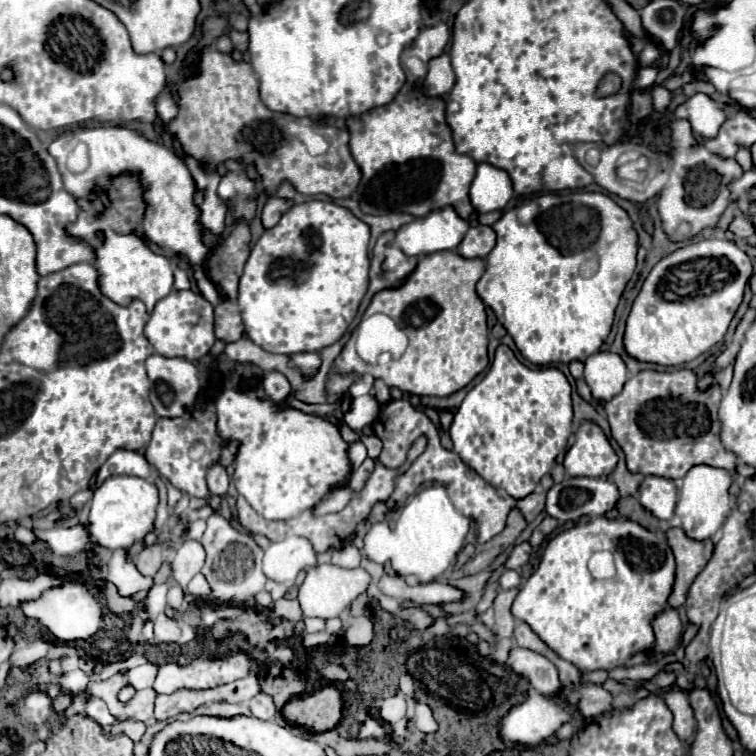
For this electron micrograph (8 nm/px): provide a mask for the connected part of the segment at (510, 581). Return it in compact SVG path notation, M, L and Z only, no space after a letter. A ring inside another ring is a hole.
M505 569L503 575L499 577L499 583L501 583L501 589L513 589L513 587L519 587L519 585L521 585L521 575L519 575L517 571Z

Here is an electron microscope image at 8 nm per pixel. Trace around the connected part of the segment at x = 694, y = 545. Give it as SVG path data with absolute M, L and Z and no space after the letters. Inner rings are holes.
M667 529L667 539L677 561L677 577L673 593L669 597L669 605L673 609L681 609L695 575L699 575L699 571L707 565L707 561L713 555L713 543L711 539L705 541L687 539L687 535L681 529Z

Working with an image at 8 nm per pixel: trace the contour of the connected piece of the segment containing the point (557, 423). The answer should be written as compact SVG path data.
M499 345L491 369L481 379L481 383L477 383L467 393L461 407L457 409L449 435L453 441L453 451L487 483L503 487L513 499L523 499L535 491L541 477L551 471L557 455L565 449L571 433L571 423L573 407L571 385L567 377L553 367L529 369L521 361L517 361L515 353L507 345Z

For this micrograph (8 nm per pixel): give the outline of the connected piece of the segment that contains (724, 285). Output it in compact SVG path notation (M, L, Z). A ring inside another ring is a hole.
M703 239L699 243L689 243L687 247L681 247L675 253L663 257L645 279L627 317L627 329L623 337L627 353L647 363L681 365L709 351L713 345L723 341L727 327L743 301L743 291L751 273L751 257L729 239Z

